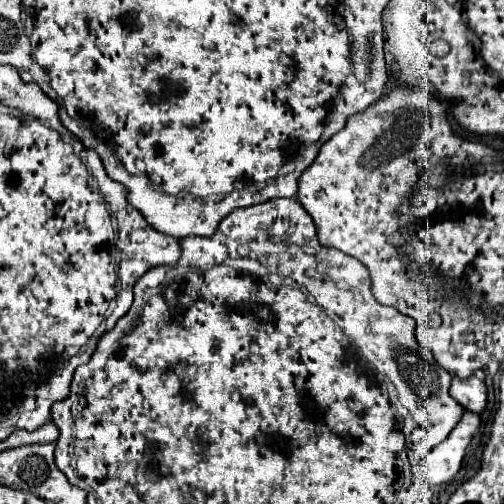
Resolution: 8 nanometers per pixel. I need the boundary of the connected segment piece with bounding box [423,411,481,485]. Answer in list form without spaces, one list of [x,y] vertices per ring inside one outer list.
[[[465,411],[451,435],[423,459],[423,477],[429,485],[449,483],[457,475],[479,423],[479,415]]]

